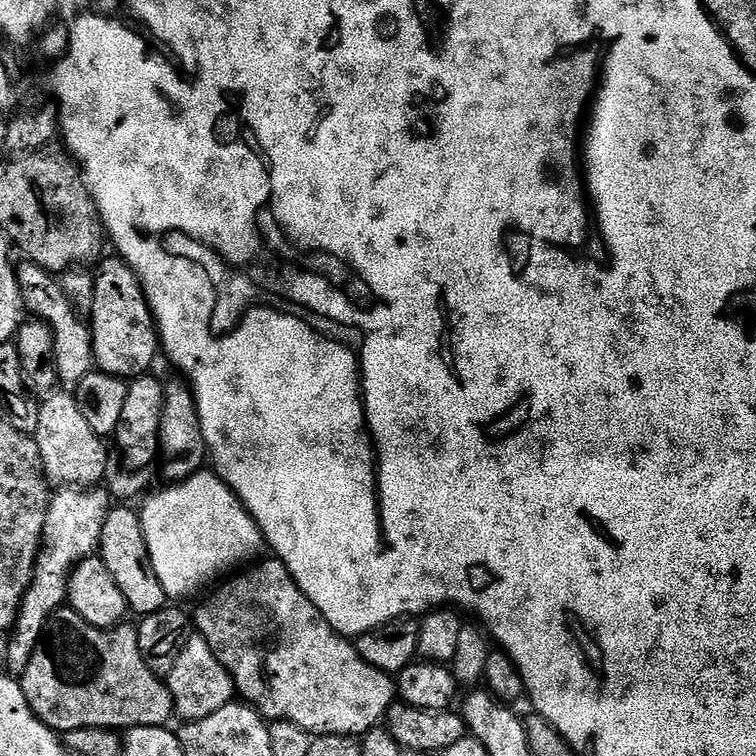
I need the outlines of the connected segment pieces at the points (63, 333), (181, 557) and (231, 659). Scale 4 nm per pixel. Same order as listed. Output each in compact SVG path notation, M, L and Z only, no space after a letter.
M24 260L20 264L17 265L15 274L21 303L27 313L37 312L37 317L52 330L54 368L56 364L59 376L66 382L84 380L94 366L91 327L79 316L57 277L31 261Z
M201 470L178 484L164 486L145 502L138 515L152 569L165 597L172 602L180 602L176 600L184 600L203 588L211 589L233 570L255 561L260 548L265 547L252 516L227 484L208 470Z
M269 558L265 564L257 563L257 568L249 567L249 572L241 571L241 576L233 575L231 578L225 579L211 593L212 597L201 606L196 612L196 620L194 616L194 628L201 639L205 640L210 646L210 650L214 654L214 658L228 673L231 683L234 685L235 691L238 693L241 701L247 702L265 721L283 722L285 724L293 724L294 727L300 728L301 731L311 734L313 737L318 736L346 736L349 738L363 737L364 733L369 732L371 728L377 727L385 719L386 713L393 707L392 699L397 699L398 693L393 677L386 672L375 672L369 668L364 660L358 655L355 647L345 637L337 636L327 624L320 618L320 613L316 611L311 603L300 593L292 576L289 575L283 563L275 558Z

